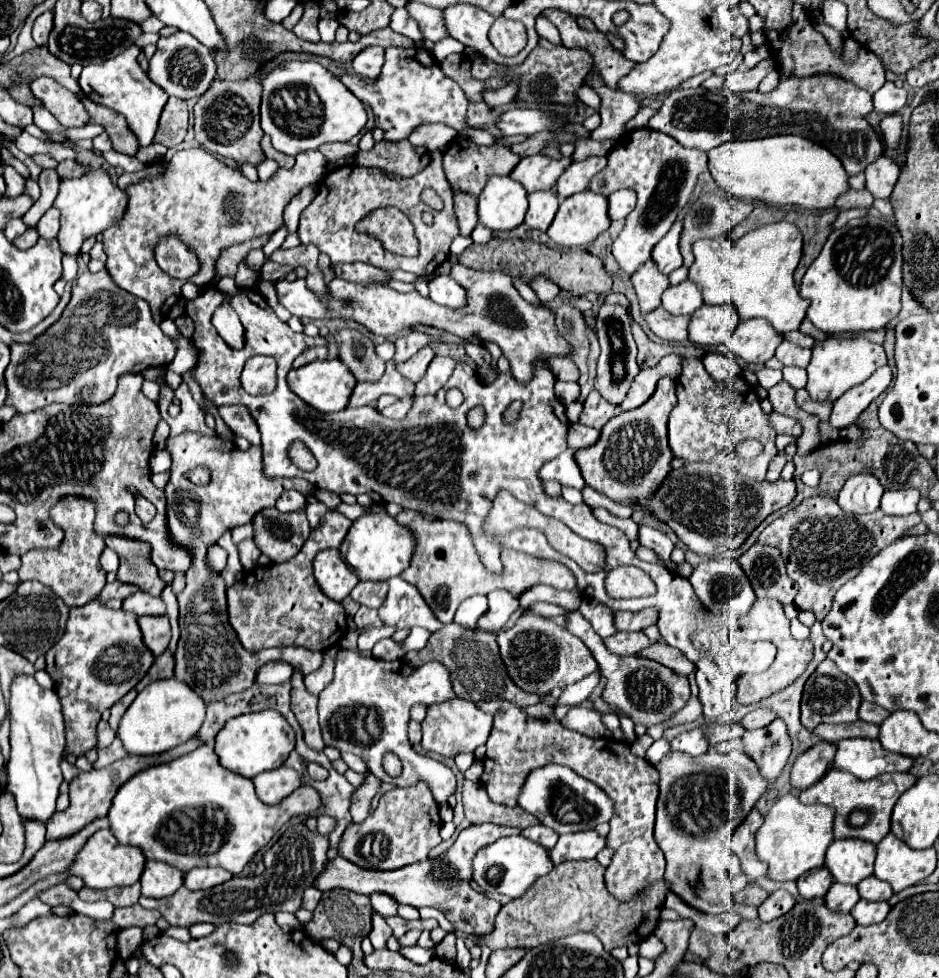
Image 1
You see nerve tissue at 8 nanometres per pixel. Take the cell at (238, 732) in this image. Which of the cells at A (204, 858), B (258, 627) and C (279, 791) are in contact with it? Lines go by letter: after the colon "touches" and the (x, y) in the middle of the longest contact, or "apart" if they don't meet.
A: touches (227, 768)
B: apart
C: touches (267, 770)

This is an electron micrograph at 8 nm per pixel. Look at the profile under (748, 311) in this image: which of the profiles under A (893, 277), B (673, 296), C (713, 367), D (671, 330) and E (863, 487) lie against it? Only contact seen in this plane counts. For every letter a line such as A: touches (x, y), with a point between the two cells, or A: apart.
A: touches (804, 299)
B: touches (699, 289)
C: apart
D: apart
E: apart

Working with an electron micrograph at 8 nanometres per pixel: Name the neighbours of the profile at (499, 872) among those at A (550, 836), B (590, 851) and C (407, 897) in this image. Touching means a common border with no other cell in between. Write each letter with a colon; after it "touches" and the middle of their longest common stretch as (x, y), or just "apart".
A: touches (534, 841)
B: touches (550, 858)
C: touches (486, 846)

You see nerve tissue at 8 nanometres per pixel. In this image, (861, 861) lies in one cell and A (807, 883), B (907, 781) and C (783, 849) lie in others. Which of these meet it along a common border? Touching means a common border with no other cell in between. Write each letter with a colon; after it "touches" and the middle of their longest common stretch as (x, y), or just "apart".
A: touches (830, 872)
B: touches (856, 838)
C: touches (825, 852)

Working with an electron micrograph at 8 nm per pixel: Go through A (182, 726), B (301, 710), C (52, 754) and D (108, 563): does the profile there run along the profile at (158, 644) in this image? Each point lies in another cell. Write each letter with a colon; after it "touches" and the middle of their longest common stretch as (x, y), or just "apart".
A: apart
B: apart
C: apart
D: apart

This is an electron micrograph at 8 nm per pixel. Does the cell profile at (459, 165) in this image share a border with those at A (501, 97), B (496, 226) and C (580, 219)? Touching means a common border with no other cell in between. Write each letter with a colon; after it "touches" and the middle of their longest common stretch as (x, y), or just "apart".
A: apart
B: touches (489, 178)
C: apart

